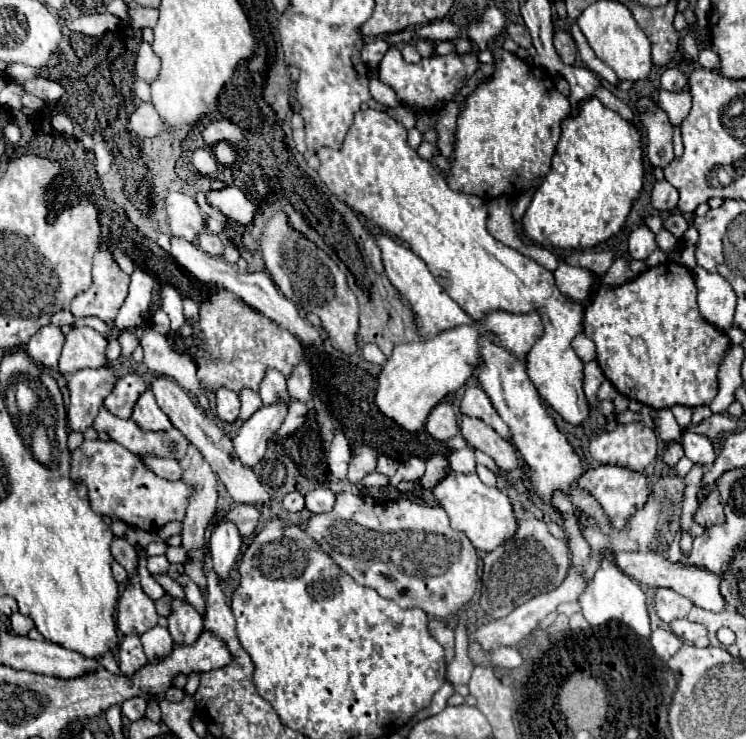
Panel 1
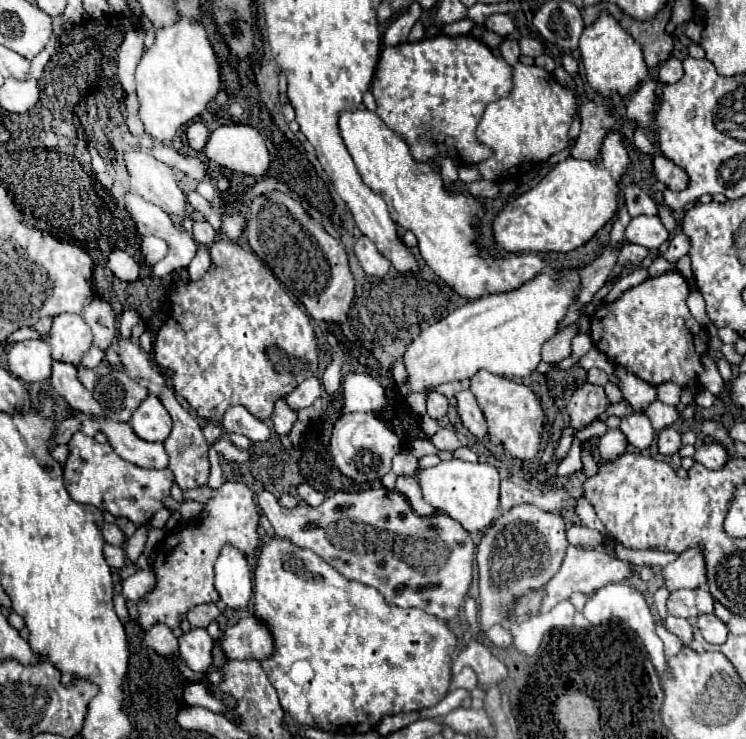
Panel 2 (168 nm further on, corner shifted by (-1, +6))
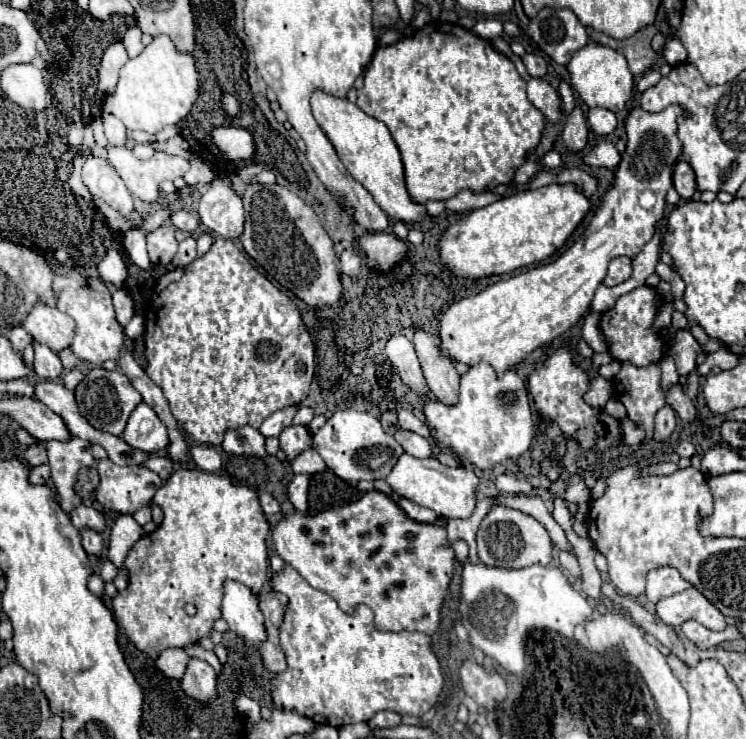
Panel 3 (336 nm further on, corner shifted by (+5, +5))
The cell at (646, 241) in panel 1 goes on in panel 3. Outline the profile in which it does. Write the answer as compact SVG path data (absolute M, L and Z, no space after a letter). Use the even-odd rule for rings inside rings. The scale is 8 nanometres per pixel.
M617 256L609 262L609 272L605 276L605 280L601 282L603 286L617 286L621 282L625 282L631 276L631 258L629 256Z

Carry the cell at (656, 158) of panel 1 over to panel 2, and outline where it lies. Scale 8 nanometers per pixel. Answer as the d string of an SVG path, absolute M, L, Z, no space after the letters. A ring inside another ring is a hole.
M645 81L641 83L633 95L629 97L629 105L627 105L627 117L637 121L639 125L647 127L653 121L653 109L655 109L655 89L657 89L657 81Z

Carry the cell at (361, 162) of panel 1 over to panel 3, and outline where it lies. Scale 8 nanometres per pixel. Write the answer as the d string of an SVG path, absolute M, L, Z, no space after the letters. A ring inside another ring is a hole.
M315 92L311 98L313 116L331 140L331 144L337 148L339 160L345 164L347 172L361 182L377 206L393 220L401 220L405 224L415 224L427 218L427 210L423 204L417 204L411 200L407 186L405 186L405 172L399 148L395 140L391 138L391 132L383 122L379 122L373 116L367 116L361 108L351 104L345 98L333 98L323 92Z

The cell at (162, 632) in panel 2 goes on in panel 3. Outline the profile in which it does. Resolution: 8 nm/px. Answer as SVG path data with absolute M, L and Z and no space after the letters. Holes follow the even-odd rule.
M163 648L155 660L155 666L169 678L181 680L187 660L189 660L189 656L185 654L183 648Z

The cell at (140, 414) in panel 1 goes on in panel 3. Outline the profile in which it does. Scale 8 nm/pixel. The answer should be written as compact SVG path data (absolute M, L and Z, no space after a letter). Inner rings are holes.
M141 402L131 412L125 432L123 432L123 440L129 446L149 452L149 454L163 452L165 446L169 444L167 428L163 426L163 422L155 414L155 410L151 410L151 406L147 406L145 402Z

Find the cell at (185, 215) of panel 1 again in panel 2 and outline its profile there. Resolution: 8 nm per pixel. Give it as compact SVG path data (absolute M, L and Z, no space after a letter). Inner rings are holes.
M127 151L123 155L131 189L143 199L155 203L169 215L185 217L187 197L177 185L175 169L157 161L143 151Z

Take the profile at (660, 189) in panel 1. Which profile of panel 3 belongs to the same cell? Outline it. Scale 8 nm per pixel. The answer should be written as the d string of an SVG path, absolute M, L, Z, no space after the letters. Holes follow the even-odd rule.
M679 160L675 164L675 174L673 174L673 188L681 198L691 198L695 194L695 174L691 166L685 160Z

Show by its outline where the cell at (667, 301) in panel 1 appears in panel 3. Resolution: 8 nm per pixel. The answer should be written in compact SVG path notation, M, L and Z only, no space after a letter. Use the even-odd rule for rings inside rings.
M639 286L629 294L623 294L617 304L601 314L601 322L599 328L605 336L605 342L609 346L609 354L617 360L617 362L631 362L633 366L649 366L651 362L661 362L661 358L665 356L669 342L663 336L663 332L655 330L655 314L659 312L659 308L663 306L663 298L659 294L657 288L651 286Z

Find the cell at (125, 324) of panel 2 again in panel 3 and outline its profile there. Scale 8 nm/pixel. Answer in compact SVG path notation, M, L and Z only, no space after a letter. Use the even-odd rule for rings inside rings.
M115 290L112 294L113 306L115 306L115 316L125 326L135 314L135 303L125 290Z

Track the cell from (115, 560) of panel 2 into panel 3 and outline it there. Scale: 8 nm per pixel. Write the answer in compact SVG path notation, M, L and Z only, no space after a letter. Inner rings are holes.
M81 530L81 534L83 534L81 542L83 542L85 552L87 552L89 556L101 556L101 552L103 552L103 548L105 548L103 536L97 534L97 532L93 532L93 530Z

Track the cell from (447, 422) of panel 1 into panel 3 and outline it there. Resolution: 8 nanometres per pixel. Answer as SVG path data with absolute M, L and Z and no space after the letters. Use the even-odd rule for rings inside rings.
M399 334L387 342L385 352L387 352L387 358L393 364L393 368L397 368L403 384L407 388L411 388L411 392L417 398L427 400L431 396L431 392L427 390L427 382L423 378L421 364L415 356L415 346L403 334Z

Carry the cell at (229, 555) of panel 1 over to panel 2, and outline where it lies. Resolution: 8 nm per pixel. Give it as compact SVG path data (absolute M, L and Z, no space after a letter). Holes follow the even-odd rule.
M225 547L215 563L215 589L231 609L245 609L253 595L247 559L233 547Z

